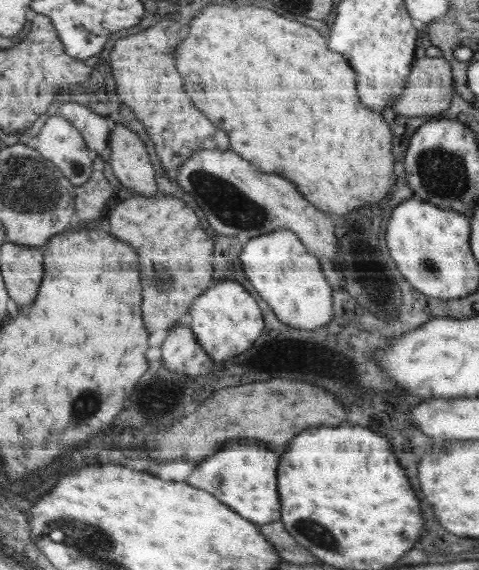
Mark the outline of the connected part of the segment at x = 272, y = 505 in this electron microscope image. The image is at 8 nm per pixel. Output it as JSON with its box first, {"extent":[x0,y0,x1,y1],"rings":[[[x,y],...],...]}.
{"extent":[185,445,281,525],"rings":[[[229,445],[211,455],[211,459],[205,459],[185,482],[193,487],[203,487],[255,525],[268,524],[281,519],[277,465],[279,457],[273,451],[265,451],[257,445]]]}

